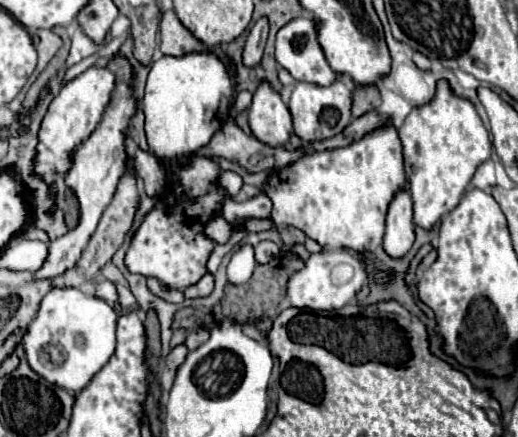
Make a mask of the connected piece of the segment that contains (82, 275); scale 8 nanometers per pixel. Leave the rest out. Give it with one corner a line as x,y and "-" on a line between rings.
129,160
129,166
125,170
125,174
121,176
119,184
117,184
117,192
113,196
113,202
105,208
103,216
101,216
101,222
95,230
95,234
91,236
89,244
85,246
77,266
69,268
65,274
57,276
51,280
51,286
81,286
85,284
87,280
91,280
93,276
99,274
101,266
105,266
107,260
113,258
113,254
119,250
119,246
125,242
125,236
129,234
131,226
133,226
133,220
135,220
135,214
137,214
137,208
139,208
139,178
135,174
135,166
133,166
133,160

